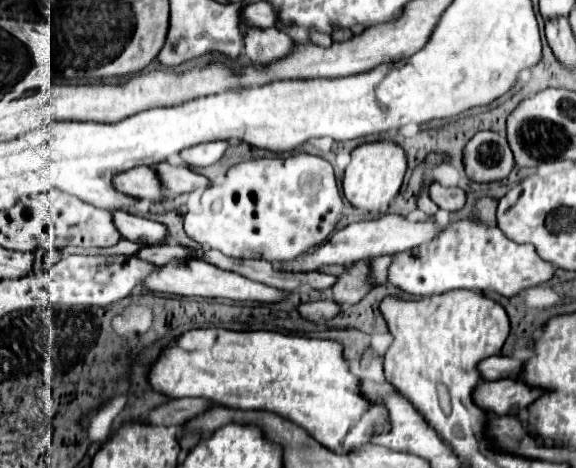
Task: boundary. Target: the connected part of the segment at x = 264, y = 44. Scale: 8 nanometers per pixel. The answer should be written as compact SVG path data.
M241 16L241 28L243 28L243 46L245 54L253 64L269 64L273 60L279 60L287 56L293 50L293 40L273 28L253 28L247 26Z

